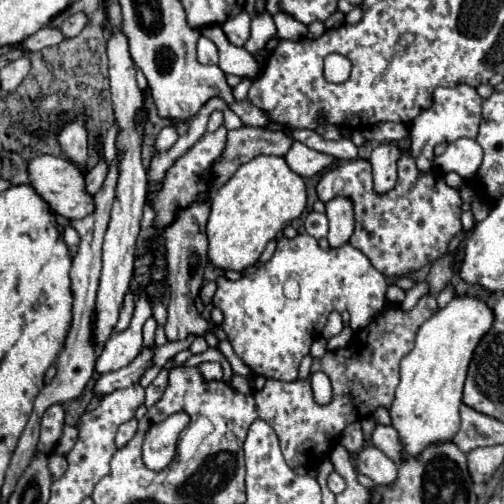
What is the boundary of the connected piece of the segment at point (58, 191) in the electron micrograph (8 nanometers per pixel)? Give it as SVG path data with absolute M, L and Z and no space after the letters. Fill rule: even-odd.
M42 154L28 164L28 184L64 218L84 218L92 212L92 196L84 192L84 174L64 158Z

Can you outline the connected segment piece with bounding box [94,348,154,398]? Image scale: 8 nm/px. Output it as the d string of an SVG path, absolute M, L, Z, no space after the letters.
M144 348L134 362L130 362L128 366L120 368L120 370L114 370L114 372L106 372L102 374L96 384L94 384L94 394L96 396L106 396L114 390L120 390L120 388L128 388L130 384L138 382L140 376L144 374L144 370L152 364L152 356L154 356L154 350L152 348Z

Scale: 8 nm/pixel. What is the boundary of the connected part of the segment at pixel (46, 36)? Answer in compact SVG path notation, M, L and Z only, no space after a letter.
M46 26L46 28L40 28L36 34L32 34L30 38L26 38L22 44L18 44L20 48L24 50L30 50L30 52L36 52L36 50L42 50L46 46L56 46L64 40L64 34L58 30L58 28L52 28L52 26Z

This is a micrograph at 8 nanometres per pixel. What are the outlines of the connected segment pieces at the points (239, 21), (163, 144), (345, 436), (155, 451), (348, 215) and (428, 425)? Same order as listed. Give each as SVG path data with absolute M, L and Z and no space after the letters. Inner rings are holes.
M240 12L238 16L234 16L232 20L222 24L222 30L226 34L226 38L234 44L234 46L244 46L244 42L250 36L250 16L248 12Z
M164 126L164 128L160 130L160 134L156 136L154 150L156 150L156 152L164 152L164 150L172 148L176 140L178 140L178 132L176 132L176 128L174 128L174 126Z
M360 421L348 425L342 432L340 444L350 452L358 452L364 446L364 434Z
M166 418L150 428L142 444L142 458L150 470L160 472L174 460L178 436L188 424L190 418Z
M338 196L332 198L330 202L326 202L326 212L328 222L330 222L330 230L328 230L328 244L332 248L338 248L342 244L346 244L354 232L354 206L350 198Z
M456 296L446 308L428 318L418 334L414 350L400 362L400 384L390 406L392 426L402 444L402 458L420 458L432 446L450 442L460 426L458 408L462 404L462 388L468 364L480 336L492 326L492 310L474 296Z

